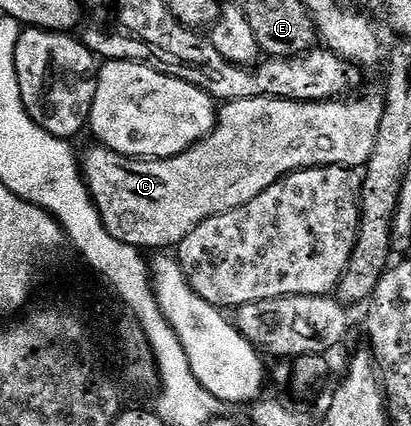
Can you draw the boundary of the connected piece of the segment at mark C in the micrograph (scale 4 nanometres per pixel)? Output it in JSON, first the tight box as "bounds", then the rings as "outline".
{"bounds":[81,91,383,249],"outline":[[[375,91],[363,94],[328,99],[322,103],[267,99],[262,95],[222,104],[215,117],[215,128],[185,149],[185,153],[168,159],[130,159],[127,155],[110,151],[108,147],[94,145],[81,155],[81,170],[87,182],[87,192],[99,210],[105,229],[117,237],[117,241],[125,241],[125,245],[140,249],[148,249],[154,243],[164,243],[167,249],[178,248],[181,240],[189,237],[189,233],[193,233],[201,221],[209,221],[209,217],[249,205],[253,197],[261,197],[269,185],[294,171],[304,171],[310,167],[366,167],[373,147],[377,145],[377,129],[381,129],[383,95]]]}

